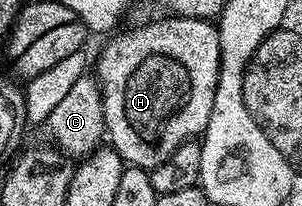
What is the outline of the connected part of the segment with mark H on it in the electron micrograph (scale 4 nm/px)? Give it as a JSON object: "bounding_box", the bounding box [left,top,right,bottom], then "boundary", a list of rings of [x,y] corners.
{"bounding_box":[97,16,221,170],"boundary":[[[169,16],[154,19],[153,22],[109,41],[99,56],[97,71],[99,89],[103,95],[105,136],[110,147],[130,167],[148,170],[168,163],[171,155],[186,140],[202,137],[213,110],[221,62],[219,30],[211,20]]]}

